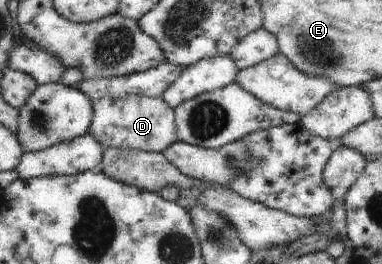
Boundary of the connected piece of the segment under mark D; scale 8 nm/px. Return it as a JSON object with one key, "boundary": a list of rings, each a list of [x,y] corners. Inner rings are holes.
{"boundary":[[[124,96],[124,98],[100,98],[89,100],[92,120],[87,134],[104,148],[132,148],[143,152],[162,152],[177,142],[174,130],[174,114],[161,97]]]}

